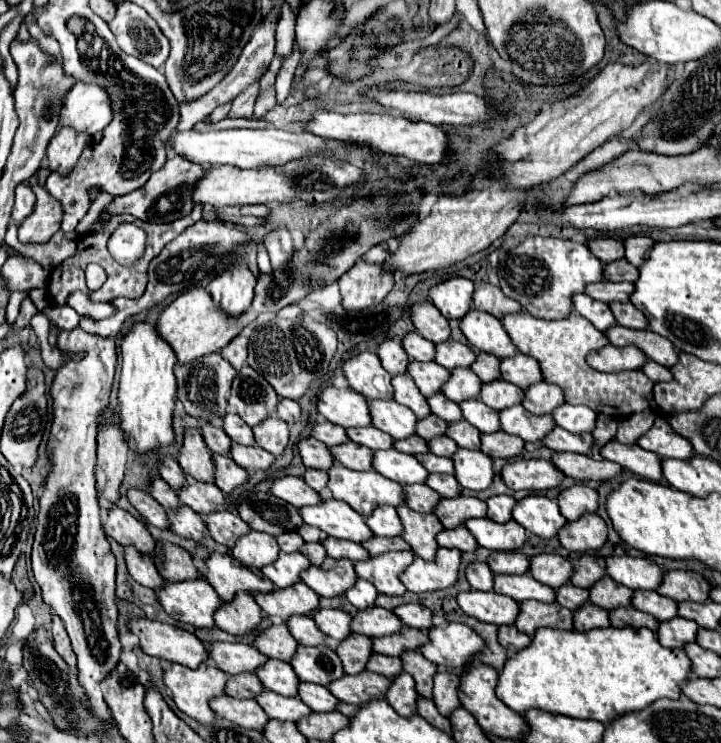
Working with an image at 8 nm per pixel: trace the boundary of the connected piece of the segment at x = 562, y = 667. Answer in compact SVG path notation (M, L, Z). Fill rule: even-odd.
M539 627L529 647L513 653L505 667L499 673L499 681L495 687L497 697L517 713L523 713L531 707L567 715L573 719L593 719L601 723L611 723L613 719L629 713L645 709L649 703L667 697L681 699L679 685L689 677L691 661L683 649L667 649L657 643L653 631L641 627L605 627L591 631L561 631L553 627Z

